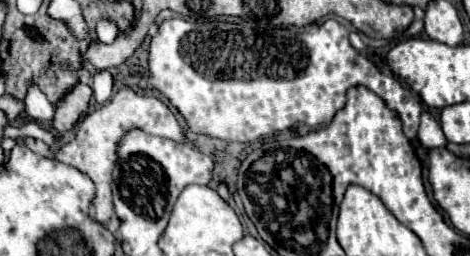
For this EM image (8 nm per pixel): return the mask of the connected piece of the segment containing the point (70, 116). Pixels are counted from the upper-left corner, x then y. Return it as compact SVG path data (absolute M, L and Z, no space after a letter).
M77 83L77 87L73 87L73 91L69 91L69 95L65 95L65 99L61 99L61 103L57 105L53 129L57 129L57 131L73 129L73 125L79 121L79 117L87 111L91 95L93 95L93 91L89 85Z

